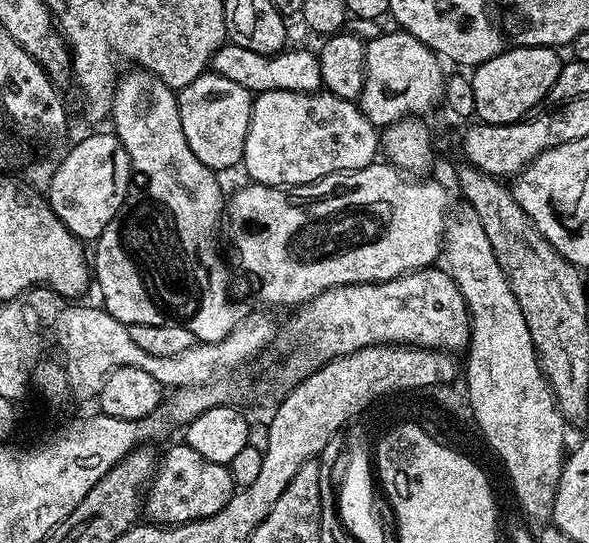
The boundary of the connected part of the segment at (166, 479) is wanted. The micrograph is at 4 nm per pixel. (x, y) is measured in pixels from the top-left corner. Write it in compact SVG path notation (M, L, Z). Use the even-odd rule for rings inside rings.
M184 444L173 446L164 455L160 455L156 471L143 494L143 510L147 515L150 514L154 523L167 526L180 526L183 522L198 522L207 516L215 516L215 512L219 512L219 508L223 508L227 504L227 500L231 500L231 496L235 492L233 477L229 471L228 465L223 462L212 462L203 456L199 456L199 452L195 452L195 448Z

